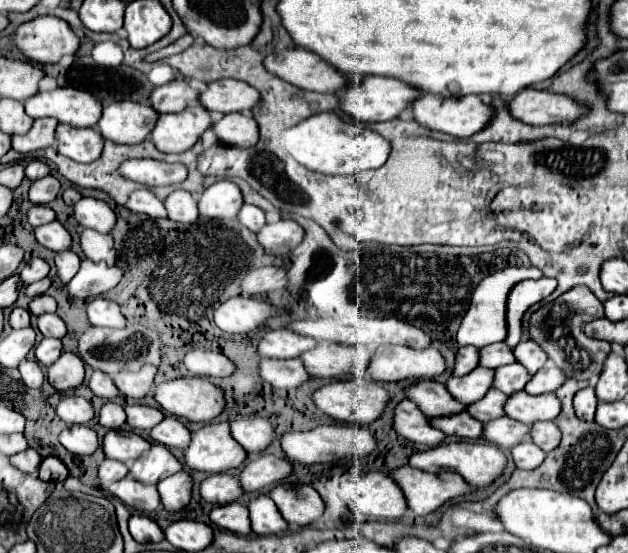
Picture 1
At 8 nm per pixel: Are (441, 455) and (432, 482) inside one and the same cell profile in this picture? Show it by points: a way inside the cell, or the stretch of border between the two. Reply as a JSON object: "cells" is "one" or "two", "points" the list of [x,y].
{"cells":"two","points":[[408,464],[411,467],[414,467],[415,469],[420,469],[421,471],[428,471],[431,473],[458,473],[470,486],[473,487],[473,489]]}

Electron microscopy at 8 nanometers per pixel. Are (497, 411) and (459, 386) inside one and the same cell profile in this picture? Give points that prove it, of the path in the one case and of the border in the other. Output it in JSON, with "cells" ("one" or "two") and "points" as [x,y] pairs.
{"cells":"two","points":[[466,405],[470,405],[475,401],[479,401],[479,399],[482,399],[487,394],[487,391],[490,391],[492,388]]}

